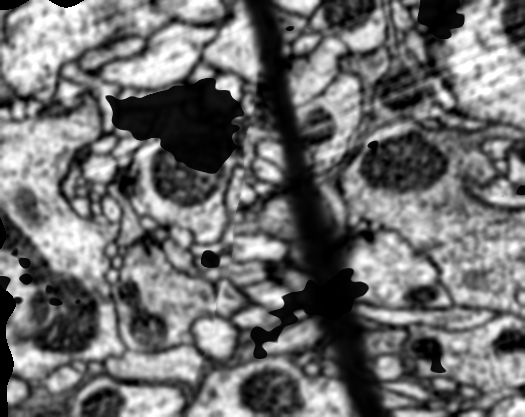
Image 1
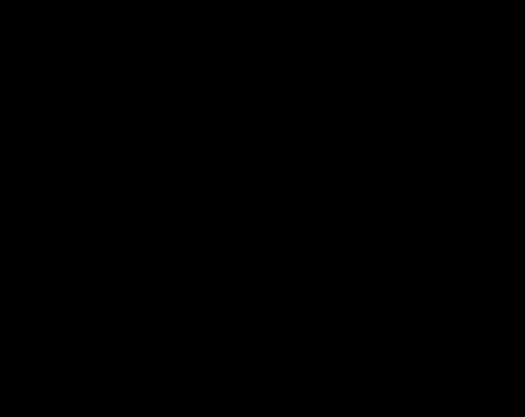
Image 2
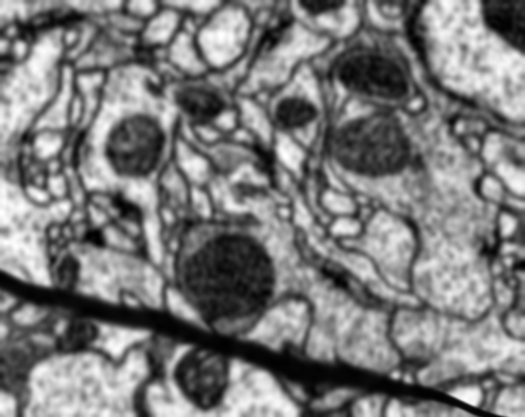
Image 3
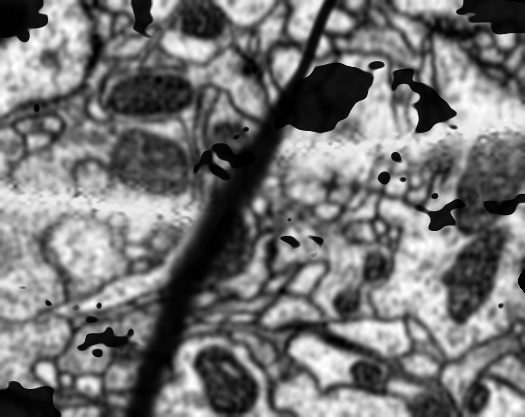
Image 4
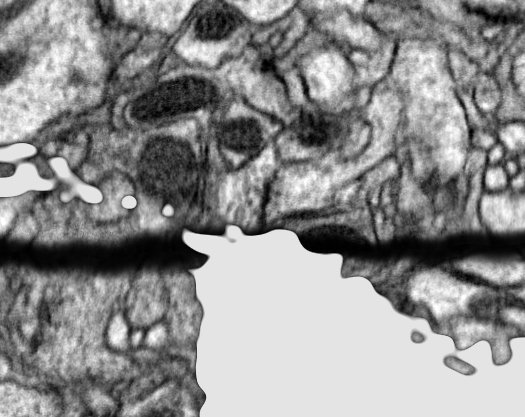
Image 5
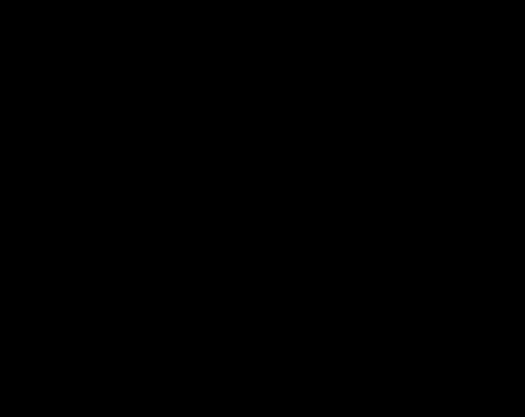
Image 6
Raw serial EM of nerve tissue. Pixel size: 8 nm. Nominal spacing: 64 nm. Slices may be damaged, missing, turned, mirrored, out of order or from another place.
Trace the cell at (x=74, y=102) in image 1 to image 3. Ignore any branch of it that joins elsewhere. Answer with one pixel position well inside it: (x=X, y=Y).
(x=20, y=48)

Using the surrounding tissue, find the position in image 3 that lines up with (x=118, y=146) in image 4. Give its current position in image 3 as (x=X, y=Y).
(x=398, y=133)

